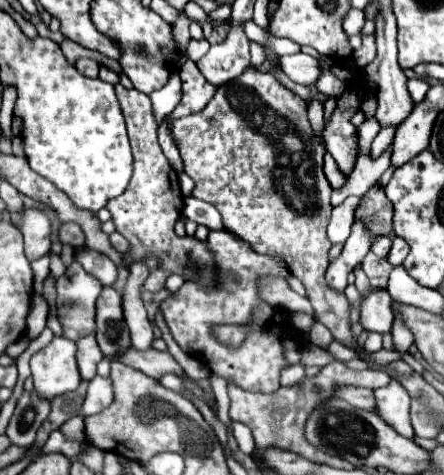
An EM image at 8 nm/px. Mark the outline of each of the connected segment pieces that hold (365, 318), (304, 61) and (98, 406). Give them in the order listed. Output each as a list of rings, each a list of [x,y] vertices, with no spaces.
[[[371,289],[361,301],[361,319],[359,323],[367,331],[385,333],[393,325],[393,311],[391,311],[391,295],[387,289]]]
[[[297,53],[297,55],[285,55],[281,57],[279,61],[283,73],[295,81],[295,83],[301,83],[301,85],[311,85],[319,79],[319,75],[323,73],[321,71],[321,65],[317,59],[305,55],[305,53]]]
[[[93,377],[89,383],[89,391],[87,397],[80,410],[81,417],[93,415],[93,413],[101,413],[105,407],[109,407],[113,403],[115,395],[113,395],[113,385],[111,379],[105,377]]]

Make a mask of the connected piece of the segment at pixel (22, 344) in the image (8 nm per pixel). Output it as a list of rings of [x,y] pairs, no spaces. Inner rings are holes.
[[[23,337],[19,341],[9,345],[5,352],[12,358],[18,358],[29,347],[30,342],[31,339]]]

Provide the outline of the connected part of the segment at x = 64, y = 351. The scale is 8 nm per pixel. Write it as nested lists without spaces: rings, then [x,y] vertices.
[[[53,337],[53,341],[31,357],[31,373],[35,389],[53,399],[55,395],[75,391],[81,383],[77,371],[77,343],[67,337]]]

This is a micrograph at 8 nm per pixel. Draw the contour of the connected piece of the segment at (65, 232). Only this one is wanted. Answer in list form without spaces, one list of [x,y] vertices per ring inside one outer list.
[[[63,223],[59,229],[59,239],[61,239],[61,243],[69,243],[71,247],[85,245],[85,235],[83,235],[81,227],[75,223]]]

